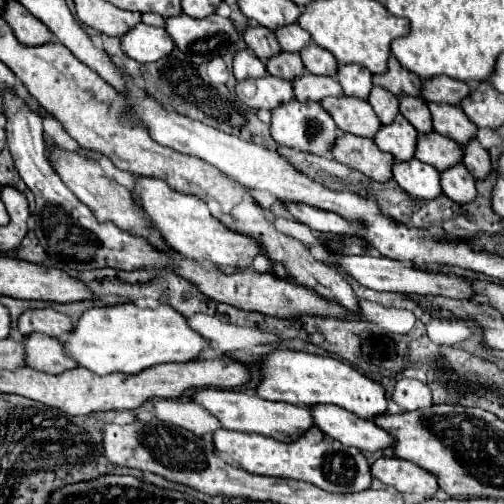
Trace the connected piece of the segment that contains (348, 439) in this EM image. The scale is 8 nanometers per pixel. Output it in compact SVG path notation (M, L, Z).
M309 406L309 410L313 424L345 446L375 452L393 444L393 438L383 428L375 426L373 420L355 418L349 410L339 406Z

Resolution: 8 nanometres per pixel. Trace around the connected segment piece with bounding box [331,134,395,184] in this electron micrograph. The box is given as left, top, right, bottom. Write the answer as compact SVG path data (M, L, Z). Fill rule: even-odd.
M339 134L331 156L337 162L363 172L367 178L371 178L375 182L385 184L385 182L393 180L391 166L395 164L395 158L391 154L379 150L373 140L359 138L353 134L343 134L343 136Z

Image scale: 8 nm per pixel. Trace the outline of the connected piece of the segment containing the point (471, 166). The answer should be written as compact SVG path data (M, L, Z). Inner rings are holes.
M475 138L463 148L463 152L465 152L465 158L463 158L465 168L467 168L477 180L485 180L485 178L491 174L491 170L493 170L489 152L487 152L483 146L479 146L479 142L477 142Z

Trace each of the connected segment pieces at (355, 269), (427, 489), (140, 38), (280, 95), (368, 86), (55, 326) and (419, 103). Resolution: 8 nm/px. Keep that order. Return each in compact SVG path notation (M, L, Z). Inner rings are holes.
M339 256L339 272L349 274L361 286L381 292L403 292L403 294L421 294L421 296L449 296L449 298L471 298L473 292L465 278L449 276L443 272L423 272L411 264L389 260L389 258L371 258L371 256Z
M399 458L375 460L375 464L371 466L371 474L383 484L397 488L397 492L409 492L419 494L423 498L431 498L437 490L437 480L431 472Z
M139 24L121 38L121 48L129 58L147 64L167 58L175 50L175 42L171 42L167 30L163 28Z
M277 76L237 82L235 92L249 108L257 108L257 110L259 108L275 110L275 106L281 106L295 98L291 82L277 78Z
M341 64L337 72L337 80L341 82L347 96L367 100L373 90L373 74L363 70L359 64Z
M29 308L19 316L17 326L19 326L19 334L23 334L23 336L41 332L41 334L59 338L73 328L73 322L69 316L65 316L53 308Z
M401 96L399 98L399 110L401 114L415 126L417 132L433 132L433 122L431 122L431 112L427 104L421 98L413 96Z

